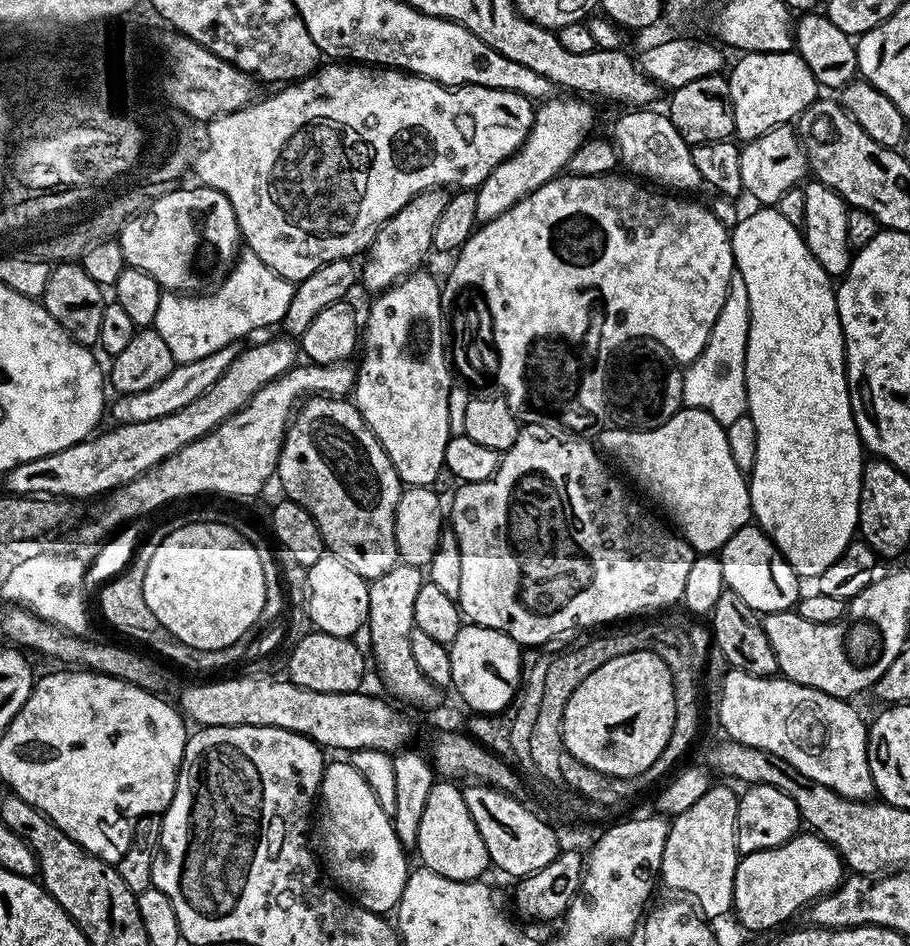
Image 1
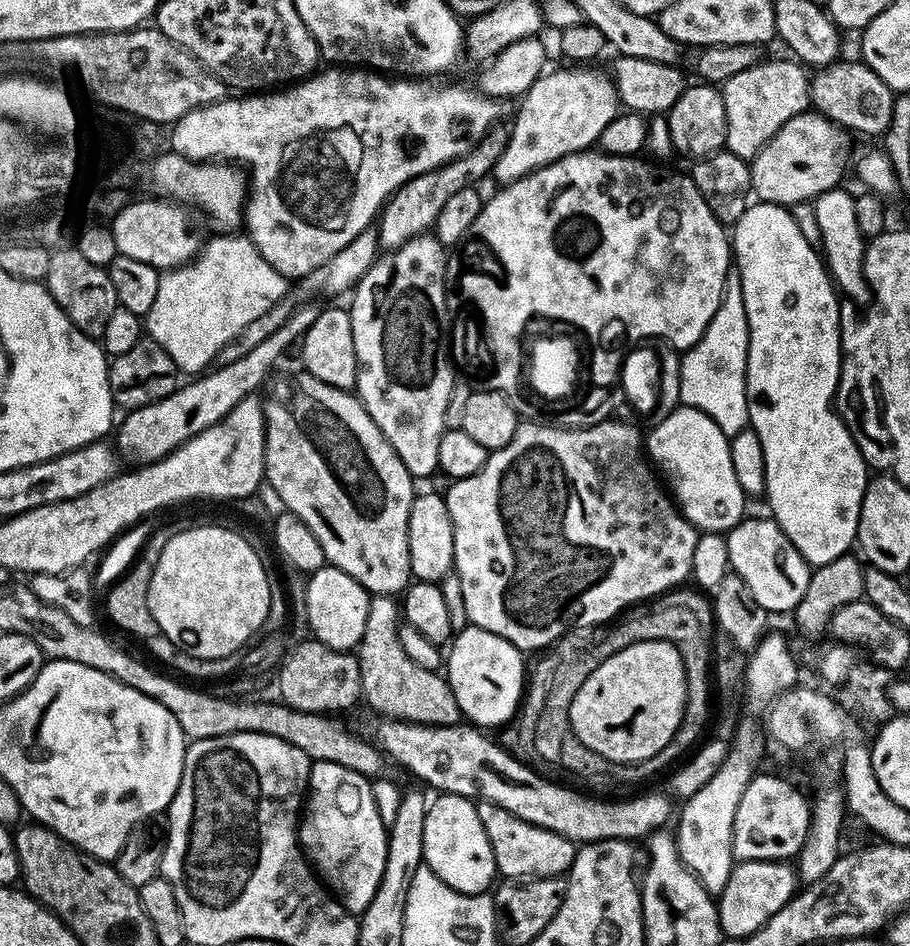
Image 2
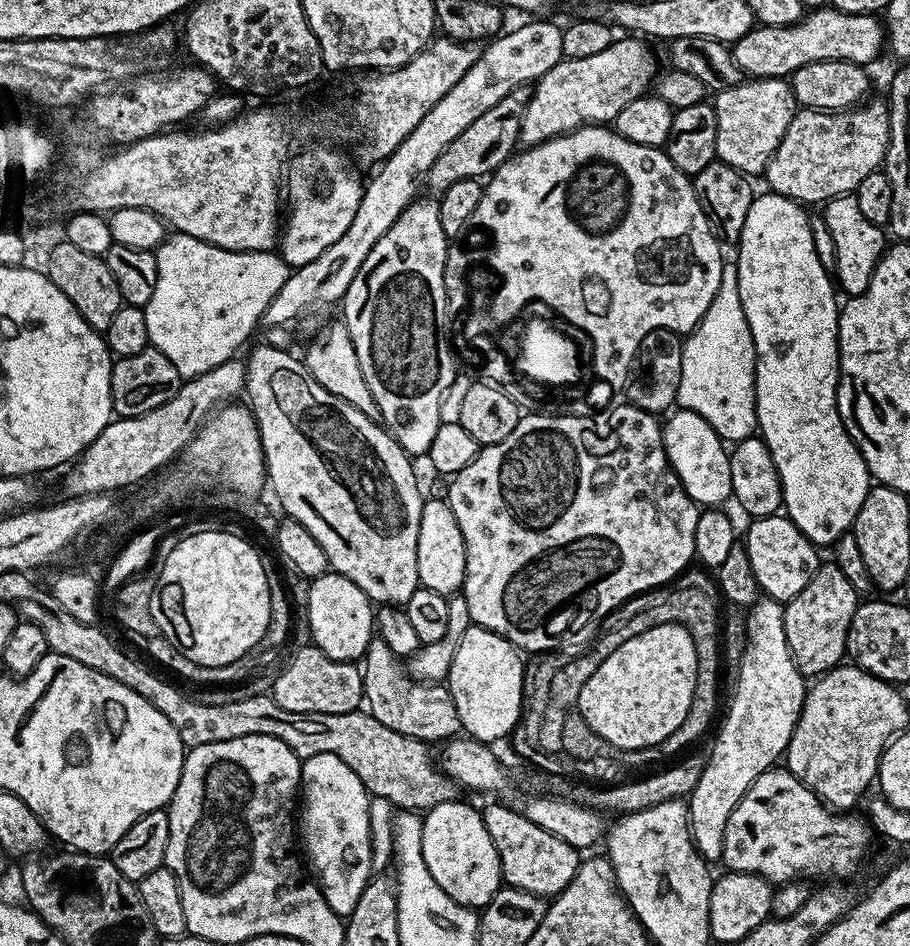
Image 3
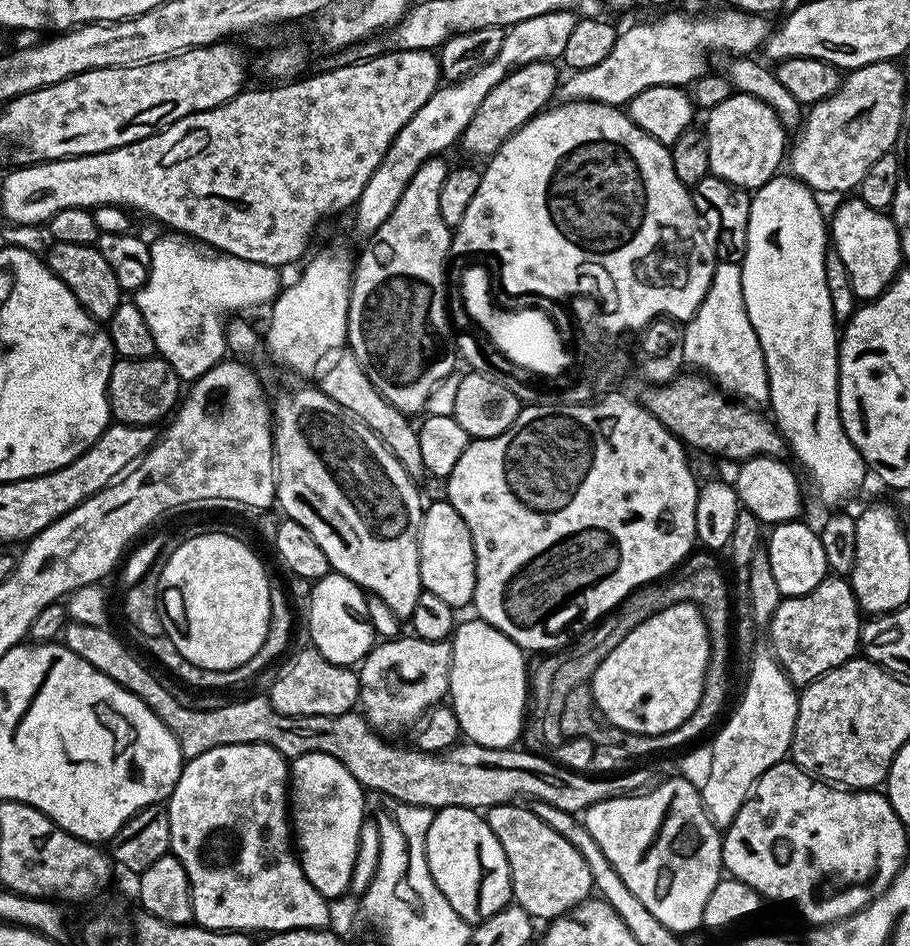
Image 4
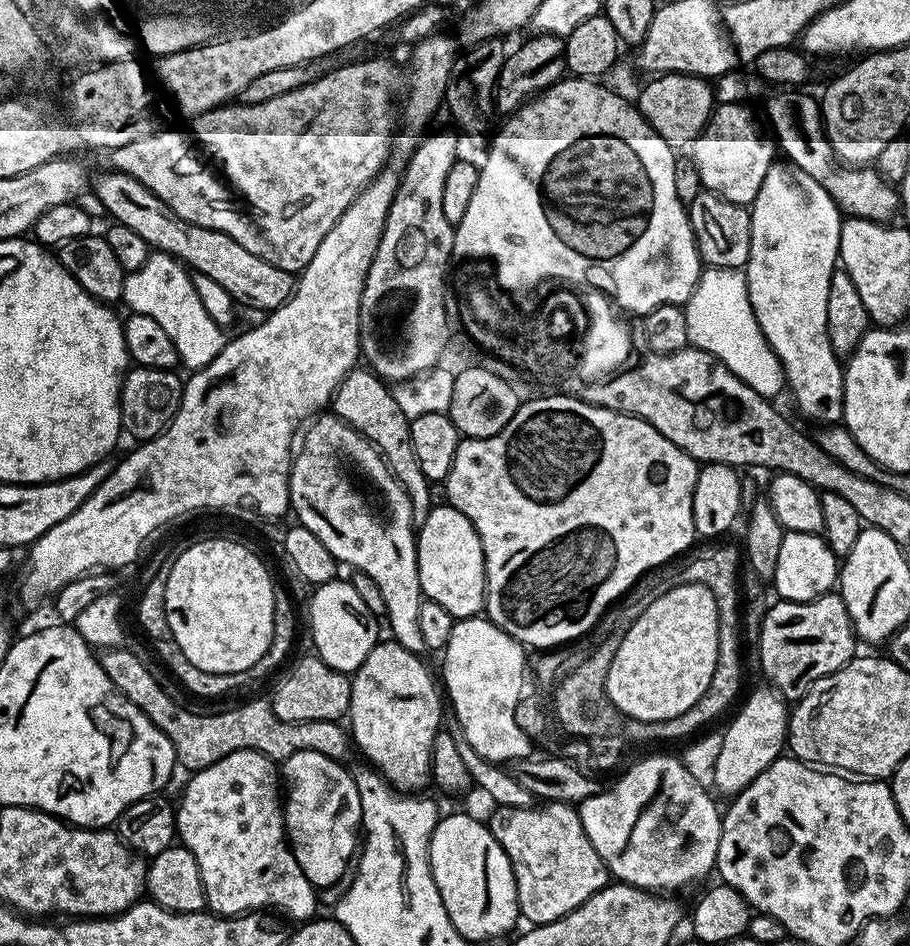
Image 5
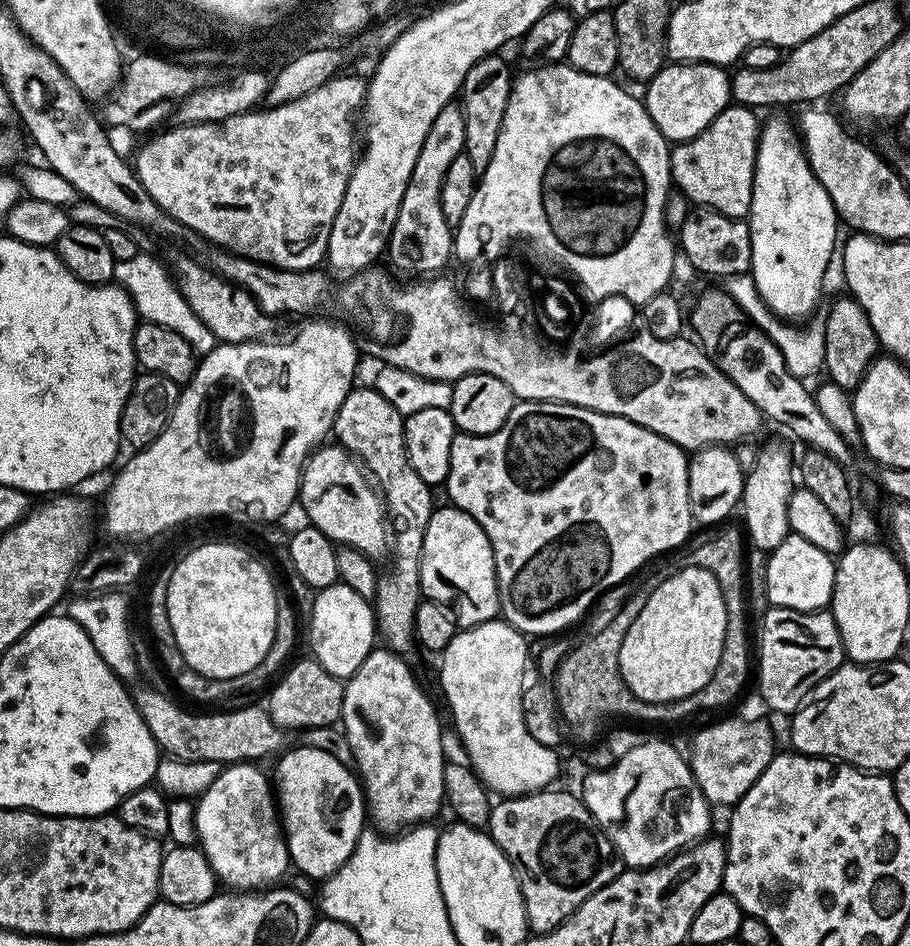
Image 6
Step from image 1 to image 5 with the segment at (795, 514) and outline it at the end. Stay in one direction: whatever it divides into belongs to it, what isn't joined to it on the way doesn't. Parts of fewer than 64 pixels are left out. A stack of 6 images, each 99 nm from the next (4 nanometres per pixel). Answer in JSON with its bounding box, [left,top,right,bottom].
[746,162,844,426]

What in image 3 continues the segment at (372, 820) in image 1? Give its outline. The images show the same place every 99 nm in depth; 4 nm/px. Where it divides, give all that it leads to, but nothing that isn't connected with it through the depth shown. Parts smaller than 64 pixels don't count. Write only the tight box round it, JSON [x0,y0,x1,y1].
[298,754,372,918]

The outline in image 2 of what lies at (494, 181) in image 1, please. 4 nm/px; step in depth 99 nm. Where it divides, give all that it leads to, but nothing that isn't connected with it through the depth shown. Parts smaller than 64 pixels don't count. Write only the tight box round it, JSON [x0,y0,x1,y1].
[491,66,621,185]

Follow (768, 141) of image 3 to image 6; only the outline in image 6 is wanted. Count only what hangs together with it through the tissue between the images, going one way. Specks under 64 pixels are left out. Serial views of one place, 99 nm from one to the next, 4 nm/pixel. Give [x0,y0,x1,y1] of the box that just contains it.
[671,103,762,217]

